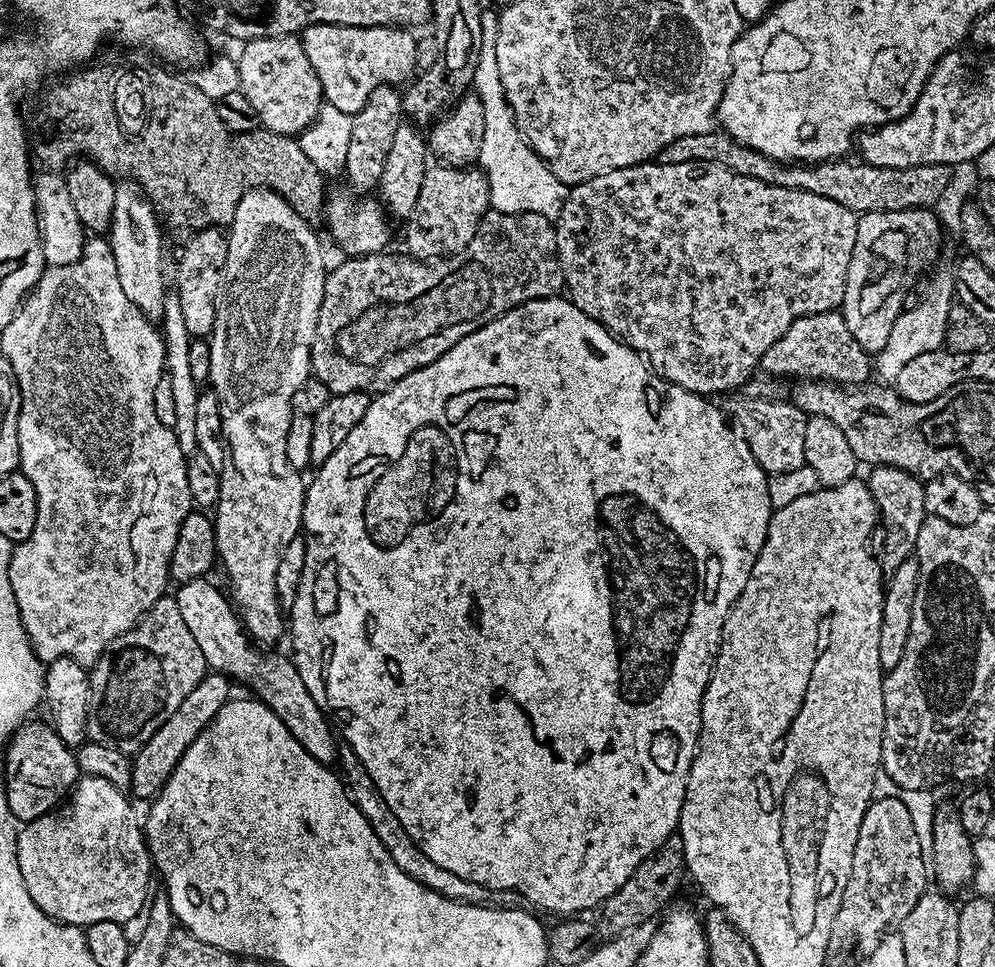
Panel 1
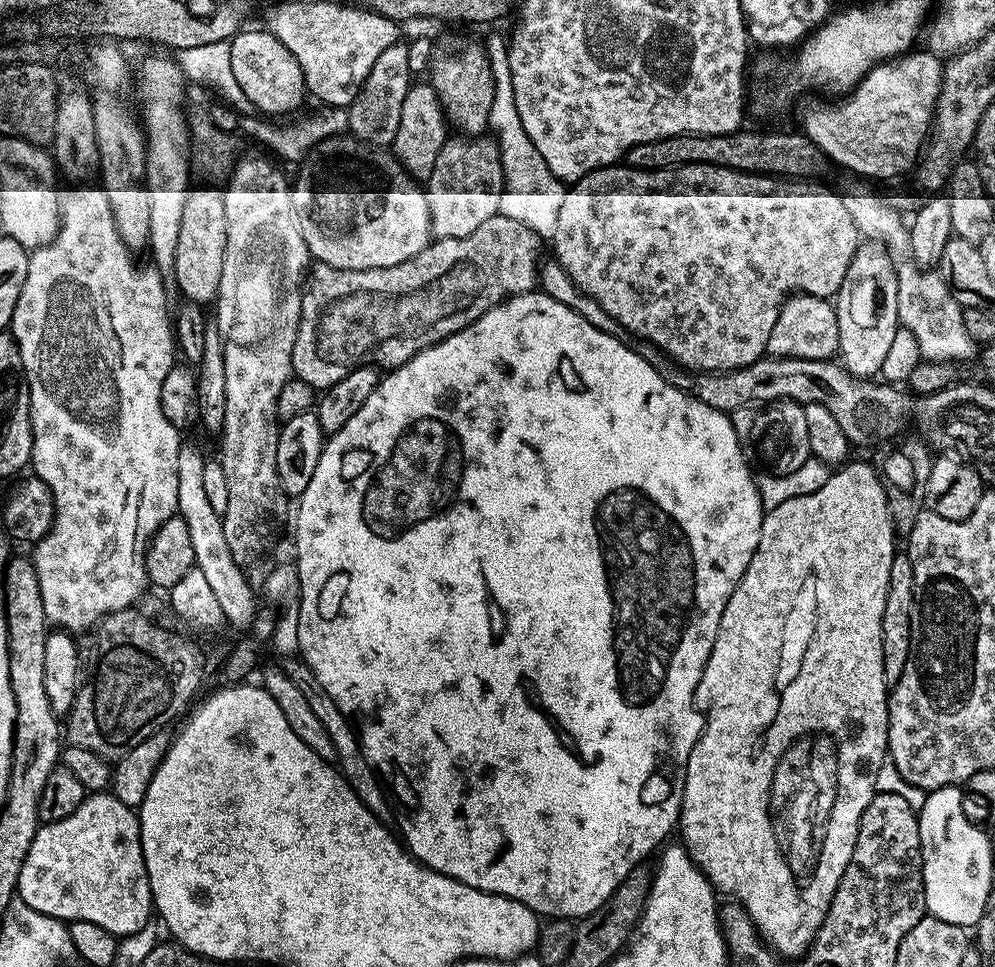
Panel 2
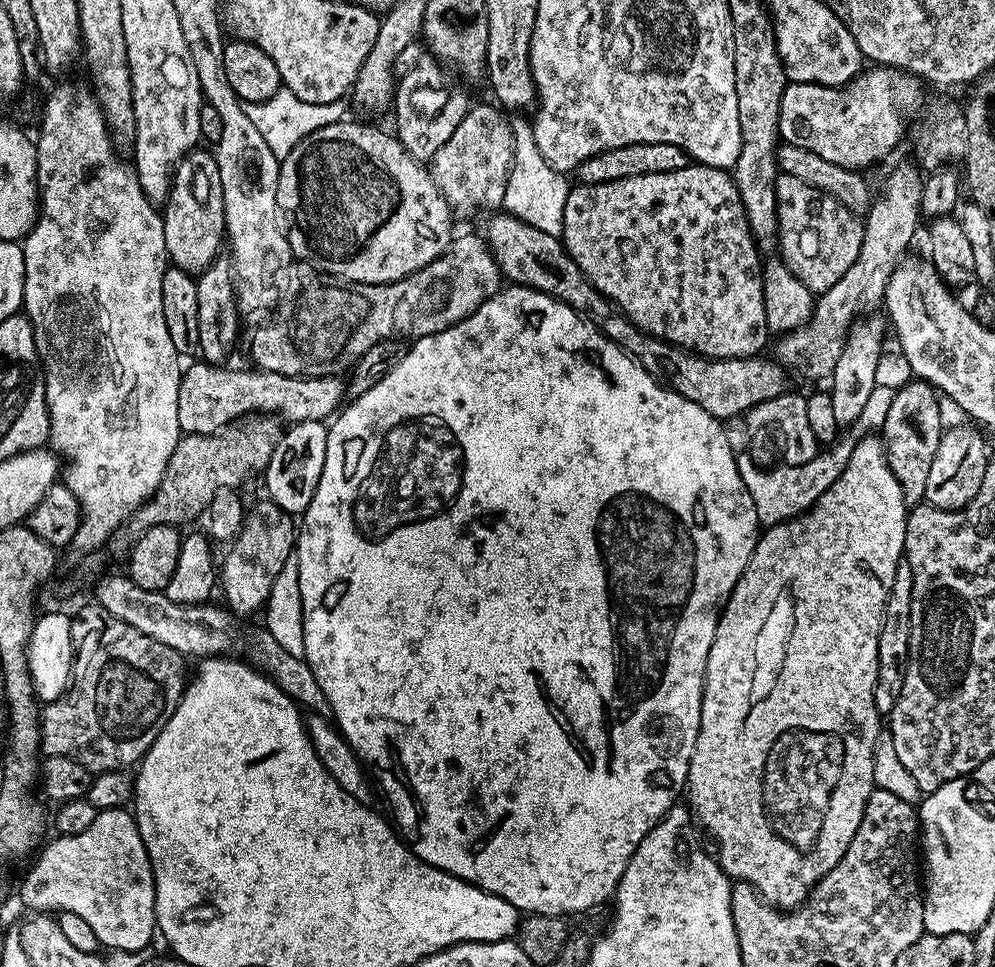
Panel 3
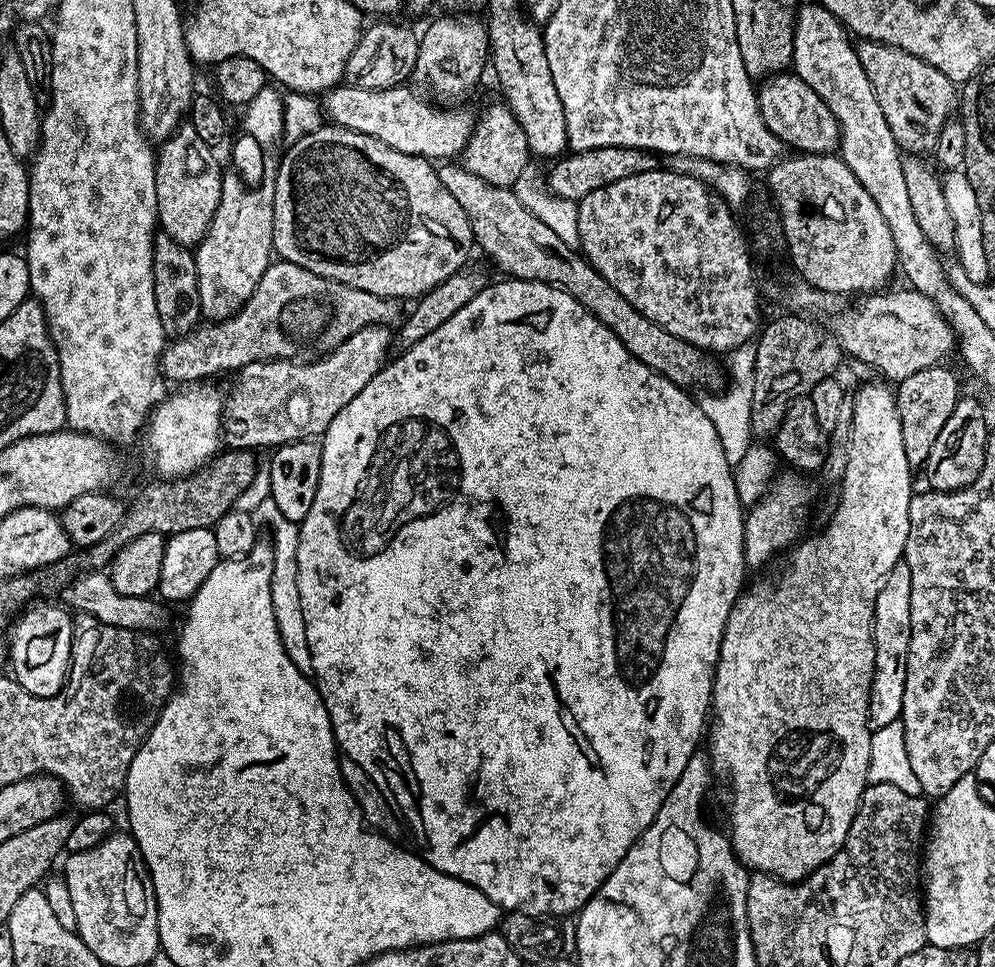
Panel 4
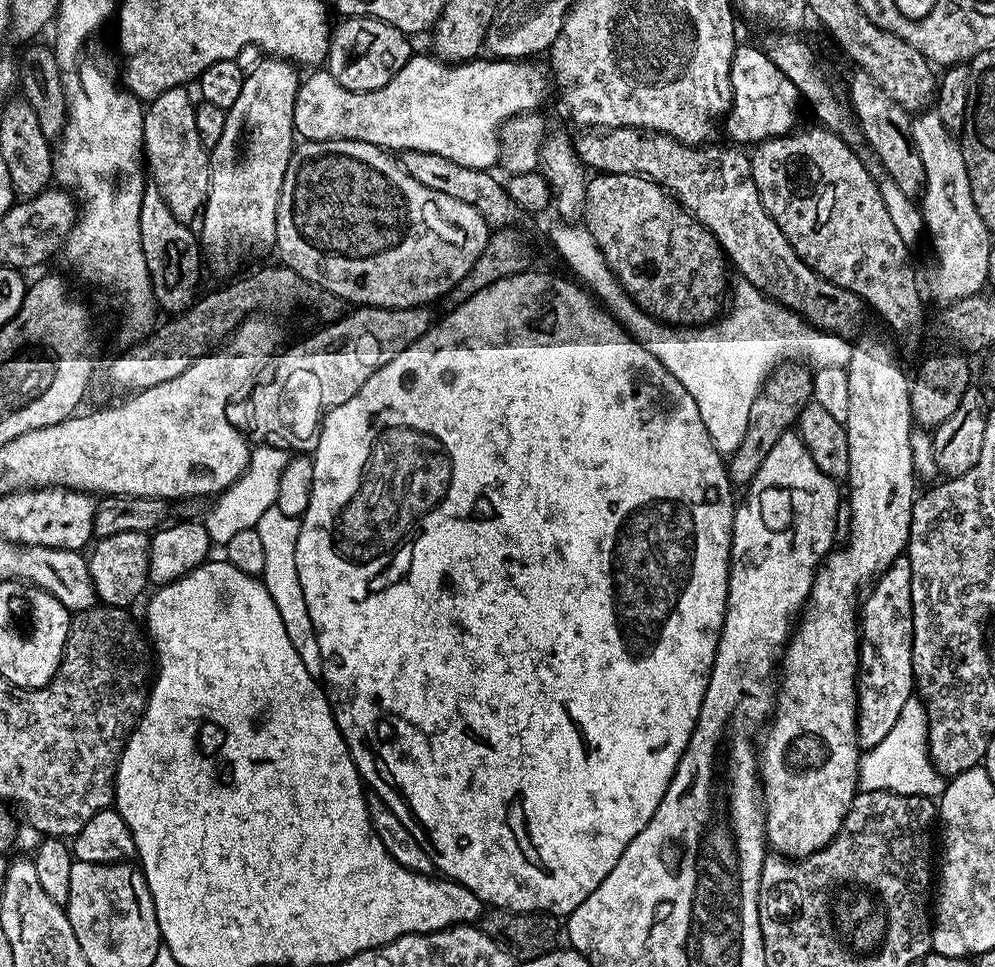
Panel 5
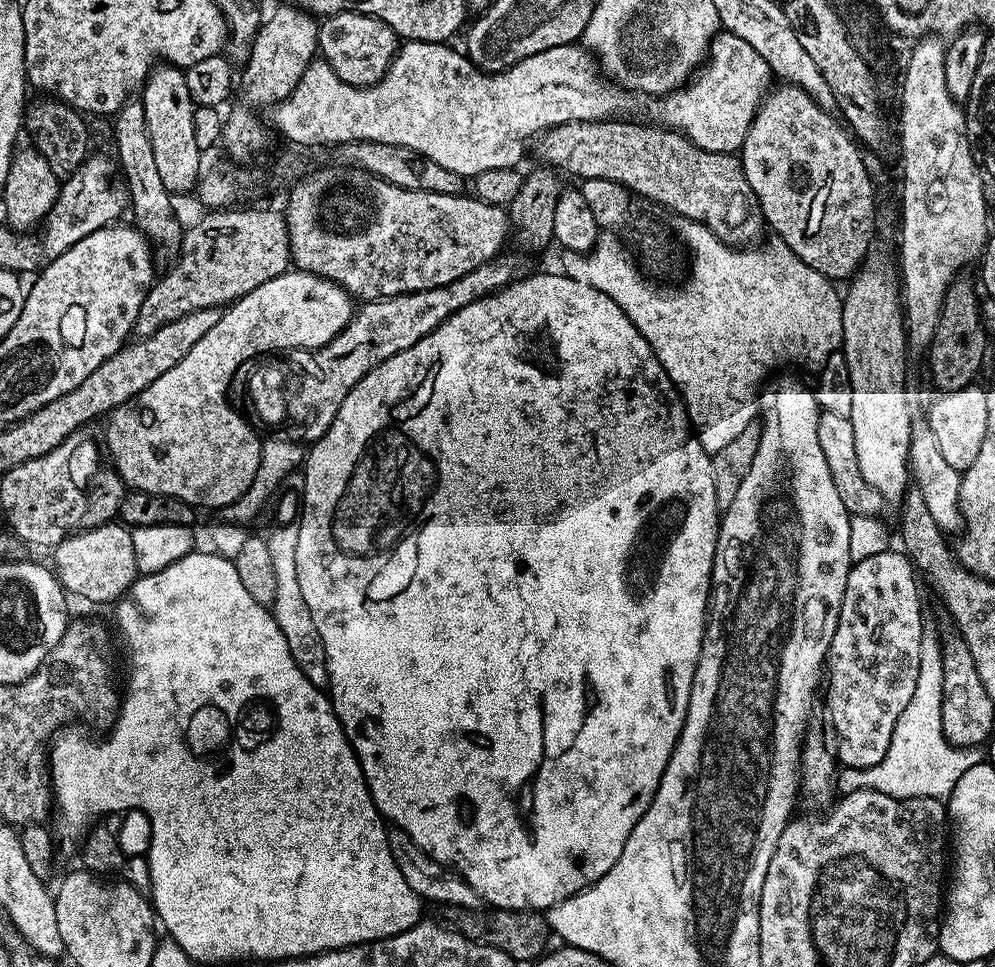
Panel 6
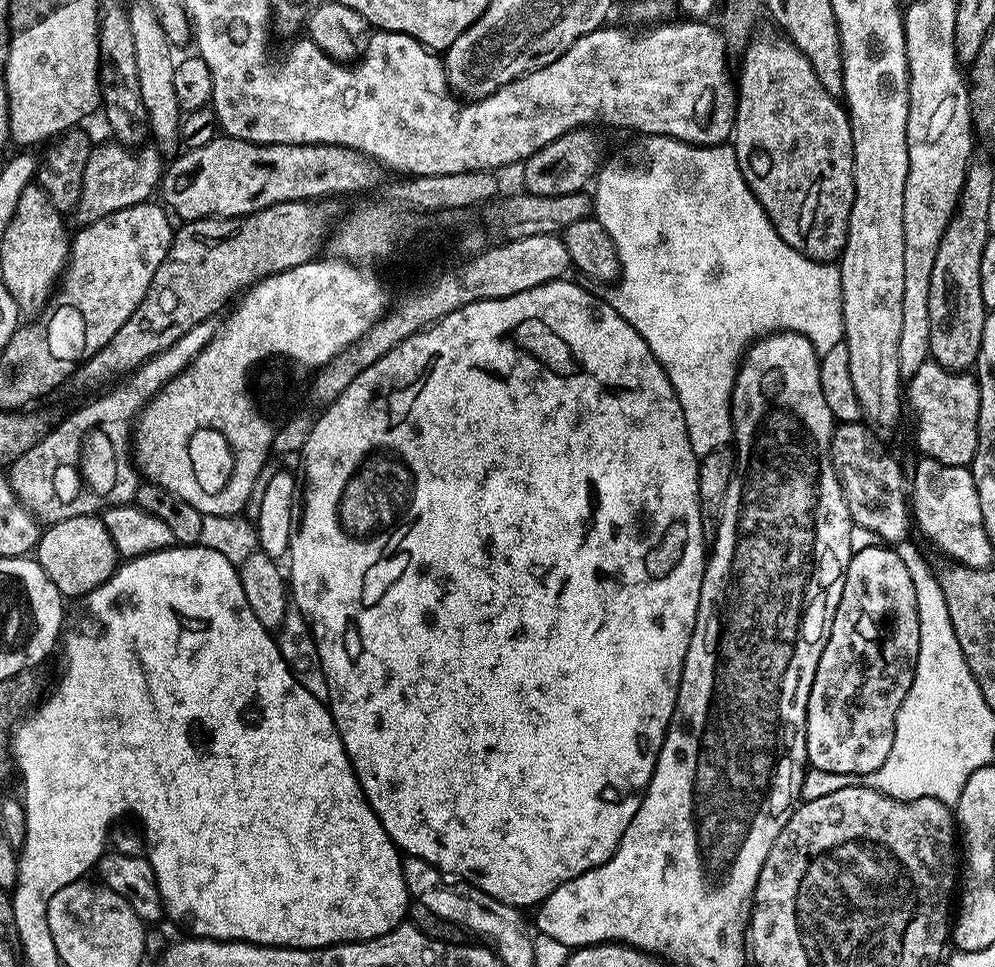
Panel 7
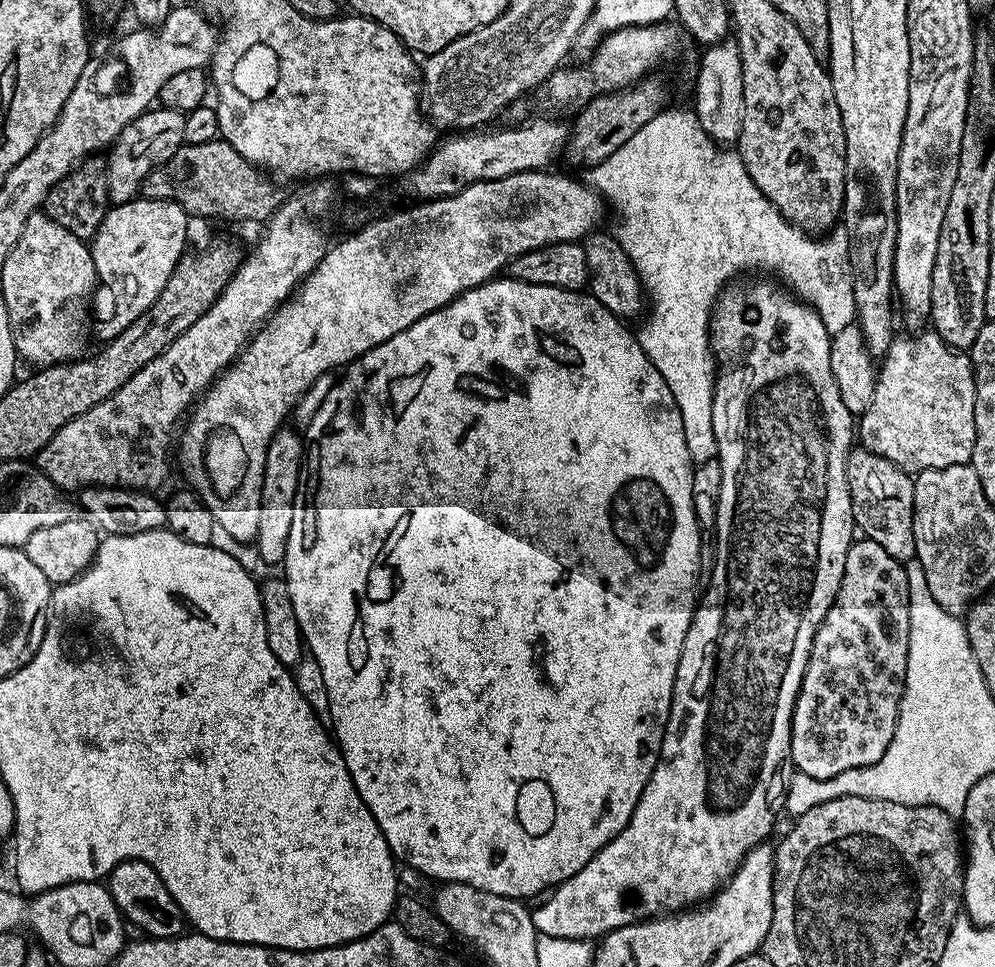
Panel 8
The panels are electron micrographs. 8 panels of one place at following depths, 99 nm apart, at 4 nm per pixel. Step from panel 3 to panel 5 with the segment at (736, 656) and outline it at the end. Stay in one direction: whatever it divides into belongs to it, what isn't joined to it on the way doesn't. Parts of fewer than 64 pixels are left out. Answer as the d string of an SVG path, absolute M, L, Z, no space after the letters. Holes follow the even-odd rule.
M863 336L859 337L860 341L855 341L847 366L850 414L846 427L850 462L846 487L848 508L852 511L848 545L829 552L816 569L812 593L784 650L774 715L767 725L769 728L764 736L764 745L761 743L758 748L758 775L764 801L764 835L773 853L789 858L809 856L827 846L838 834L844 815L848 813L852 799L857 794L862 755L856 735L856 674L860 671L858 609L862 603L860 588L867 589L907 549L912 501L918 492L918 477L911 462L910 450L914 421L910 406L909 373L900 369L895 354L878 337Z

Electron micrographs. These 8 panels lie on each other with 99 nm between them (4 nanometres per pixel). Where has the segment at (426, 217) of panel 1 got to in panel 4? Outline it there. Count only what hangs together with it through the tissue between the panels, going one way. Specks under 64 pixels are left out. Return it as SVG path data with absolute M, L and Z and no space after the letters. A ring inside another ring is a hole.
M492 104L481 116L475 117L468 145L462 153L463 166L470 170L470 174L476 174L478 178L499 188L512 188L529 167L528 160L530 161L530 153L526 134L507 104Z

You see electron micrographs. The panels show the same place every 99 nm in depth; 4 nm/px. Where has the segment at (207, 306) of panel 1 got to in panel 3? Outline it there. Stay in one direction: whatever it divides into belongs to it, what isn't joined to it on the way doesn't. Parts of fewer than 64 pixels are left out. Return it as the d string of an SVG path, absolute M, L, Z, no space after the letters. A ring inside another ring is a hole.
M193 150L180 161L176 173L172 176L172 188L162 208L164 233L166 234L166 250L168 259L182 271L199 274L206 271L221 255L220 244L225 243L224 231L224 195L222 194L222 178L220 167L216 164L215 155L211 151Z

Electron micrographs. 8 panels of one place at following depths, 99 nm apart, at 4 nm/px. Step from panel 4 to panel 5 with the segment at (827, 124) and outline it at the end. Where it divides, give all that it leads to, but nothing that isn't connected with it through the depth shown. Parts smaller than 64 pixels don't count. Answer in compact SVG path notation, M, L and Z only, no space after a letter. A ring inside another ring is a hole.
M737 47L732 59L732 107L726 116L728 136L732 139L729 141L748 146L773 136L789 135L797 127L796 100L798 93L793 82L778 70L763 47Z

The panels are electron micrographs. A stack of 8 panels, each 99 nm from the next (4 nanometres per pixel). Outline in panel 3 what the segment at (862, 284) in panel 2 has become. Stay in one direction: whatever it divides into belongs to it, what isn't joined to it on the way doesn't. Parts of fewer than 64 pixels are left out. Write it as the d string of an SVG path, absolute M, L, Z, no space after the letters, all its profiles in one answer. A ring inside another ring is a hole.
M868 314L857 319L848 331L848 341L844 343L838 366L834 366L830 377L830 395L837 426L855 425L865 415L863 412L867 410L868 403L876 392L876 371L880 368L880 351L884 348L884 328L886 332L886 320L883 315Z

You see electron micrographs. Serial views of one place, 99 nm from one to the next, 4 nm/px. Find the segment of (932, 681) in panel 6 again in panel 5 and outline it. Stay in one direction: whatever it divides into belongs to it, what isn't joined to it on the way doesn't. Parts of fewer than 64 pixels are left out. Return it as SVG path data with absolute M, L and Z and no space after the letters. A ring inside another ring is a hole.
M913 698L902 706L902 714L898 714L898 722L890 729L890 734L878 742L878 746L867 749L861 755L858 769L858 784L863 791L893 792L903 796L939 797L944 791L946 780L932 765L928 753L928 711L924 709L924 701Z

